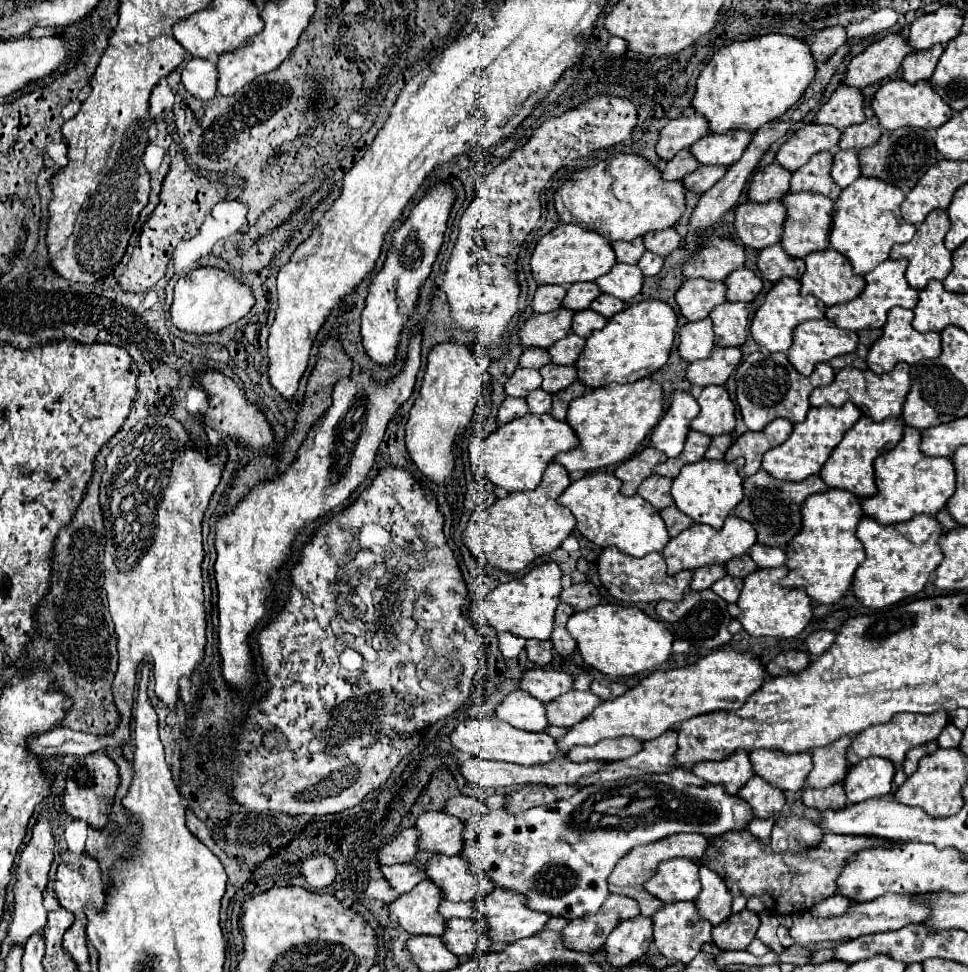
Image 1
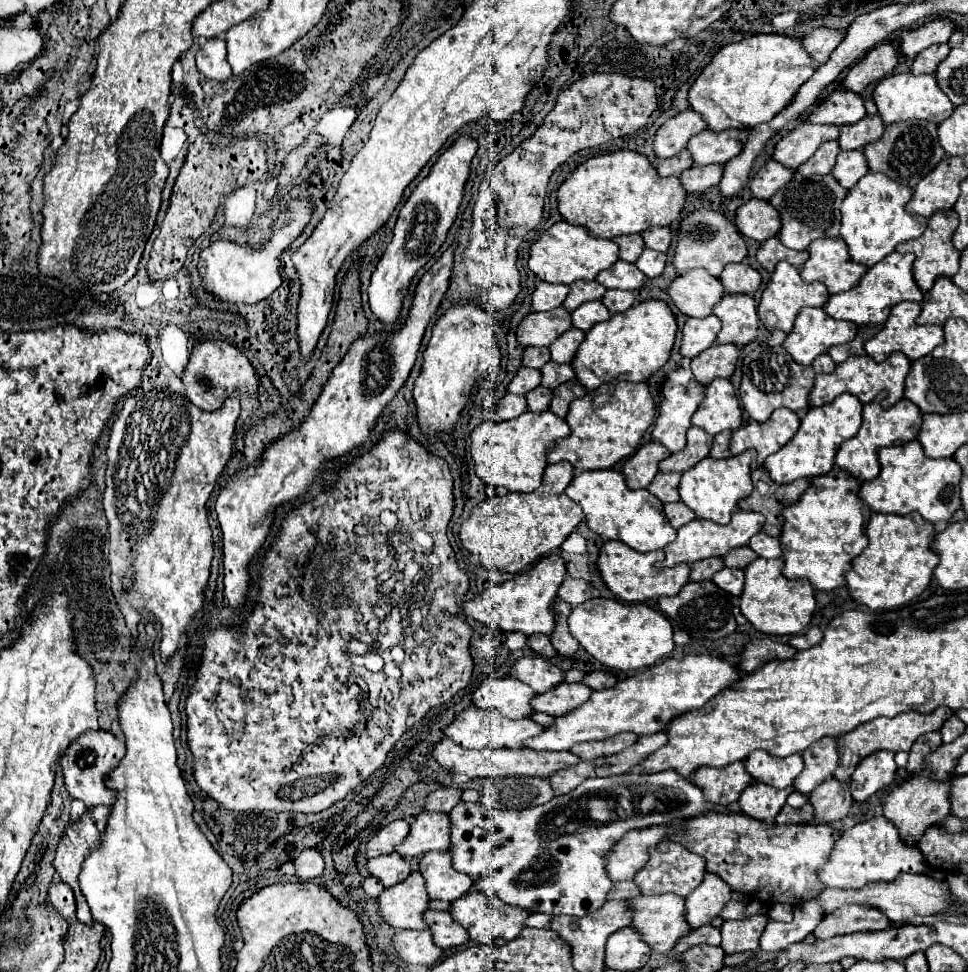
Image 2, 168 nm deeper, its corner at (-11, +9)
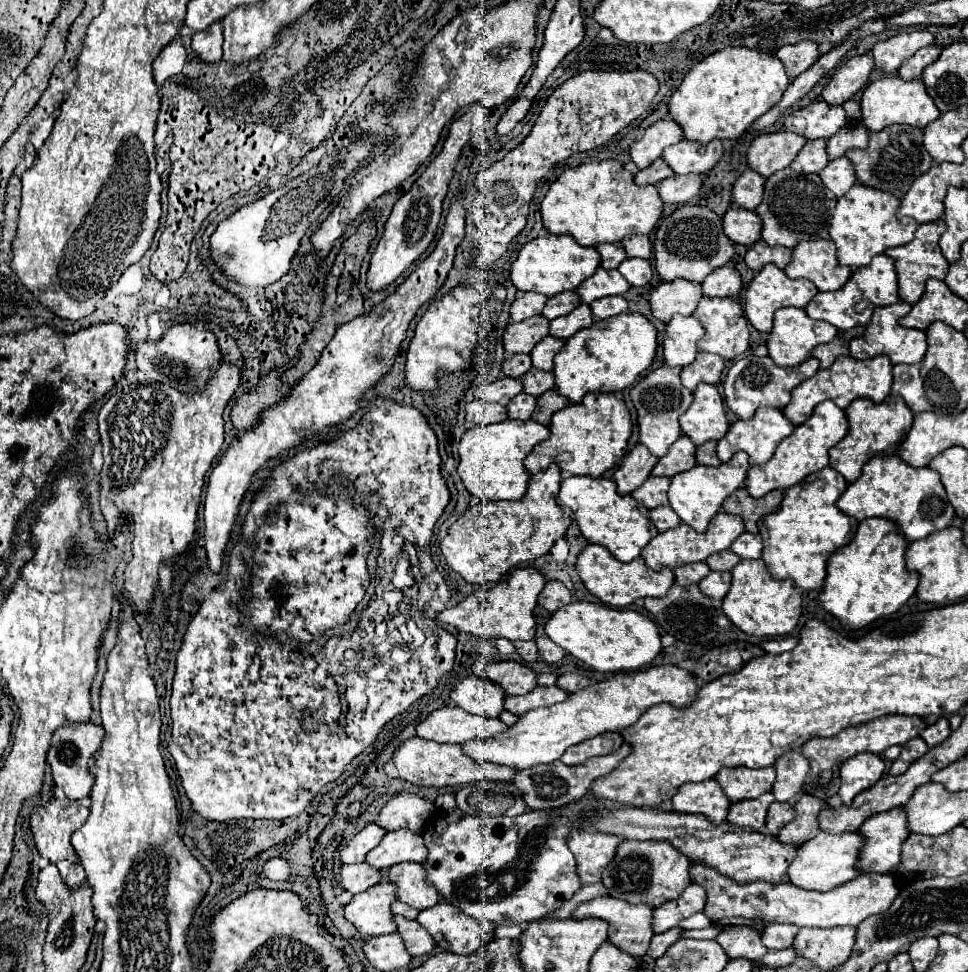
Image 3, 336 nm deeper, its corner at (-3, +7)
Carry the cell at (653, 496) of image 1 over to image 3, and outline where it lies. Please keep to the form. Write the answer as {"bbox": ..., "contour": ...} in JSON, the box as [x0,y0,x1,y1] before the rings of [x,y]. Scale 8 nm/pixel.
{"bbox":[631,476,669,508],"contour":[[[649,476],[631,496],[641,502],[645,508],[657,508],[657,506],[667,506],[667,490],[669,490],[669,478],[659,478],[659,476]]]}

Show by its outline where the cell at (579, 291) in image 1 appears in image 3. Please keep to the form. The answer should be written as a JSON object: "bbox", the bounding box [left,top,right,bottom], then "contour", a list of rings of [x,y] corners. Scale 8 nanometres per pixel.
{"bbox":[543,290,581,320],"contour":[[[567,290],[563,294],[557,294],[555,298],[547,300],[547,306],[543,308],[543,316],[549,320],[555,320],[559,316],[569,314],[573,308],[581,304],[581,296],[575,290]]]}

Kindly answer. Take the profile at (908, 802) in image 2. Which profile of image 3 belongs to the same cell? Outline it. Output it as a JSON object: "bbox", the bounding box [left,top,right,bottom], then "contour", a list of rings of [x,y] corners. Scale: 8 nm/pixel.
{"bbox":[859,808,909,872],"contour":[[[891,808],[867,818],[859,832],[867,836],[863,858],[859,858],[863,872],[891,872],[901,866],[901,846],[909,836],[903,808]]]}

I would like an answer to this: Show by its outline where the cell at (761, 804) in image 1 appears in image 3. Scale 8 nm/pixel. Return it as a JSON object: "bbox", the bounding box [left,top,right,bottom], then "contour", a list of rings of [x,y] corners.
{"bbox":[727,792,775,830],"contour":[[[771,792],[753,798],[753,800],[741,800],[731,804],[727,820],[739,828],[749,828],[749,830],[763,830],[765,826],[765,816],[769,810],[769,804],[775,802],[775,796]]]}

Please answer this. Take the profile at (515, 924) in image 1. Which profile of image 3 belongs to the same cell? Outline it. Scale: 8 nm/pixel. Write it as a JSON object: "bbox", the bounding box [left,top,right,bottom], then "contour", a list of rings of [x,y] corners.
{"bbox":[417,900,495,954],"contour":[[[445,900],[421,910],[417,920],[433,934],[441,948],[453,954],[473,954],[485,942],[493,940],[495,934],[493,922],[477,922]]]}

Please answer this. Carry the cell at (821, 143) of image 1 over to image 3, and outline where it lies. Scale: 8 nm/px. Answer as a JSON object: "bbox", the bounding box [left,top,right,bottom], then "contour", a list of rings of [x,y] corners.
{"bbox":[747,130,807,178],"contour":[[[787,130],[761,134],[751,142],[747,160],[755,172],[767,178],[779,170],[785,170],[805,144],[807,138],[801,138],[801,134]]]}

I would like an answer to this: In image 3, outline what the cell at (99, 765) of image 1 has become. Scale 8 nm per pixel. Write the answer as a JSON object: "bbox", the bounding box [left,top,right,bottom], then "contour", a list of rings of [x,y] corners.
{"bbox":[47,722,105,800],"contour":[[[87,722],[83,726],[59,728],[53,734],[51,748],[49,748],[49,754],[47,754],[47,762],[51,766],[55,786],[61,788],[67,798],[81,800],[81,798],[87,798],[91,794],[93,782],[91,782],[91,774],[89,774],[89,760],[101,748],[103,736],[105,736],[105,730],[97,724],[93,724],[93,722]]]}

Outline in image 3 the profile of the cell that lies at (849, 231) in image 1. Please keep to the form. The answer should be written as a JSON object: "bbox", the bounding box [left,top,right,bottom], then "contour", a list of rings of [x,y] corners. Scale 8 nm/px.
{"bbox":[829,182,919,268],"contour":[[[857,182],[845,196],[837,200],[829,234],[837,246],[839,264],[849,268],[867,266],[873,256],[885,252],[887,248],[903,246],[914,238],[919,225],[910,217],[897,218],[895,212],[899,209],[899,204],[895,202],[895,196],[887,196],[887,194],[889,192],[863,186],[861,182]]]}

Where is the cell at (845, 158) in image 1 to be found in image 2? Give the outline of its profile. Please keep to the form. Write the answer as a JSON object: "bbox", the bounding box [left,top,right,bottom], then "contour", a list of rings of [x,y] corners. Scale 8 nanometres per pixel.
{"bbox":[831,150,869,190],"contour":[[[849,150],[849,152],[839,152],[837,156],[837,164],[833,166],[831,174],[835,176],[835,180],[851,190],[865,174],[869,172],[867,168],[867,160],[863,156],[861,150]]]}

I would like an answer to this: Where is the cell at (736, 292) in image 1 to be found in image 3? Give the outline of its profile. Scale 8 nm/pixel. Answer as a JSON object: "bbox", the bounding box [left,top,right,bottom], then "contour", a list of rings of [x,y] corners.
{"bbox":[703,266,743,296],"contour":[[[723,266],[719,270],[713,270],[703,282],[703,294],[705,296],[739,296],[743,290],[741,274],[733,266]]]}

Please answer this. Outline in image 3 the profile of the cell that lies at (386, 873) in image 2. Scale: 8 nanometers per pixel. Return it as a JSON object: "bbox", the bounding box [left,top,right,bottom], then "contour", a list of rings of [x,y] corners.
{"bbox":[341,862,381,894],"contour":[[[367,862],[349,864],[349,866],[341,868],[341,884],[351,894],[359,894],[359,892],[375,886],[377,882],[381,882],[381,872],[379,872],[379,868],[369,866]]]}

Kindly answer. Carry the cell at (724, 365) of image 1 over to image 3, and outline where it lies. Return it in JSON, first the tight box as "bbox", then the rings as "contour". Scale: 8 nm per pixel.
{"bbox":[681,352,725,392],"contour":[[[697,352],[697,358],[693,364],[685,366],[681,370],[681,382],[691,392],[697,388],[699,382],[717,384],[721,378],[721,372],[725,368],[725,360],[719,354],[711,352]]]}

